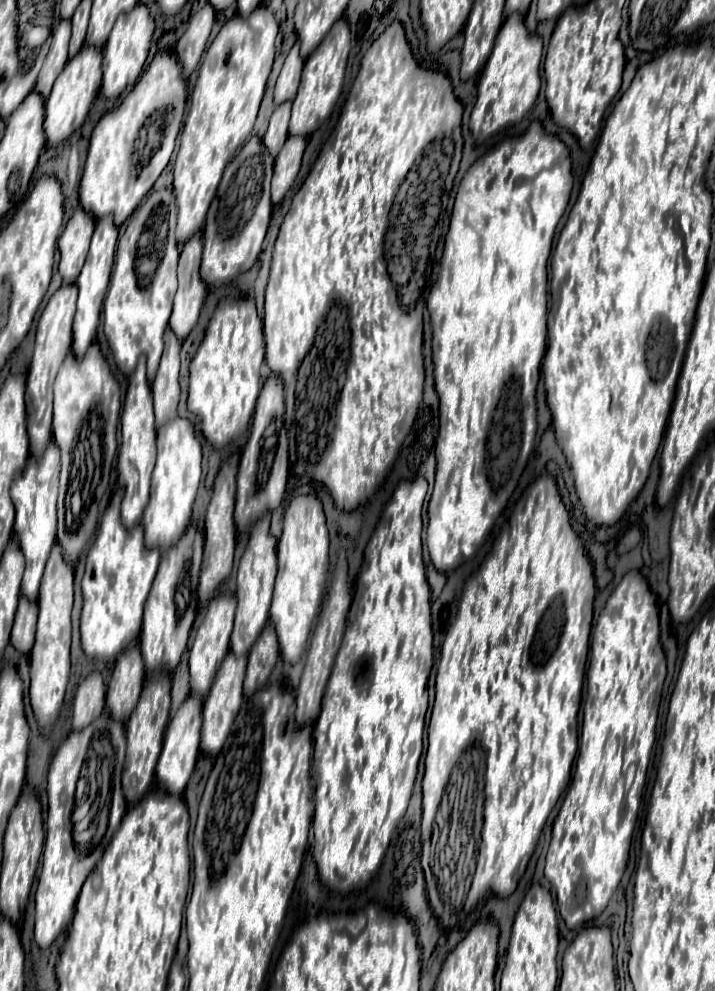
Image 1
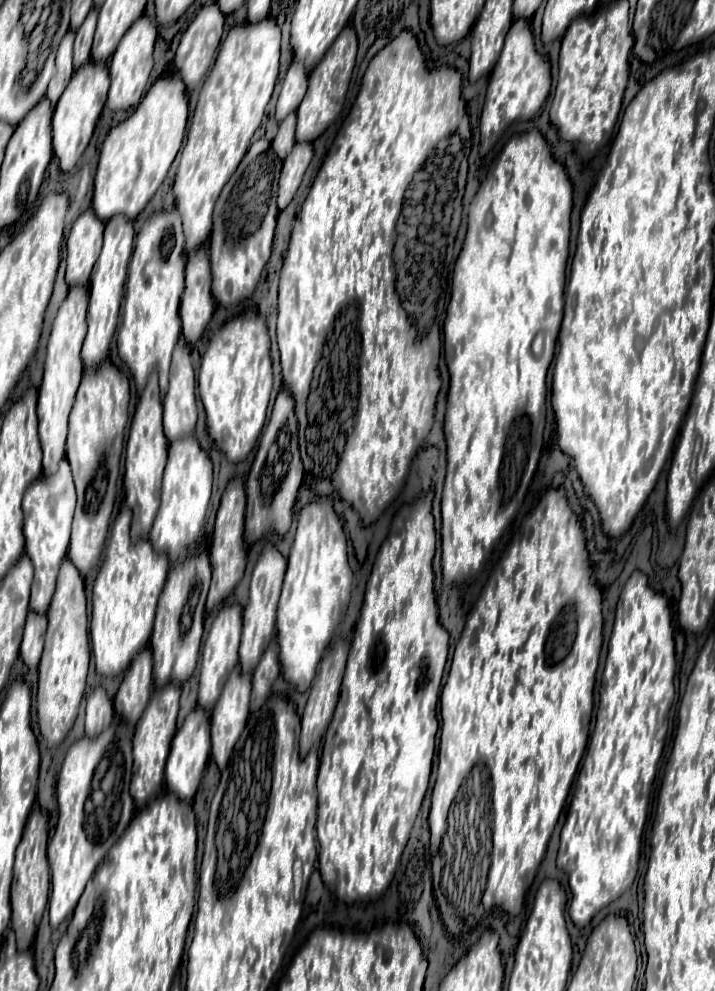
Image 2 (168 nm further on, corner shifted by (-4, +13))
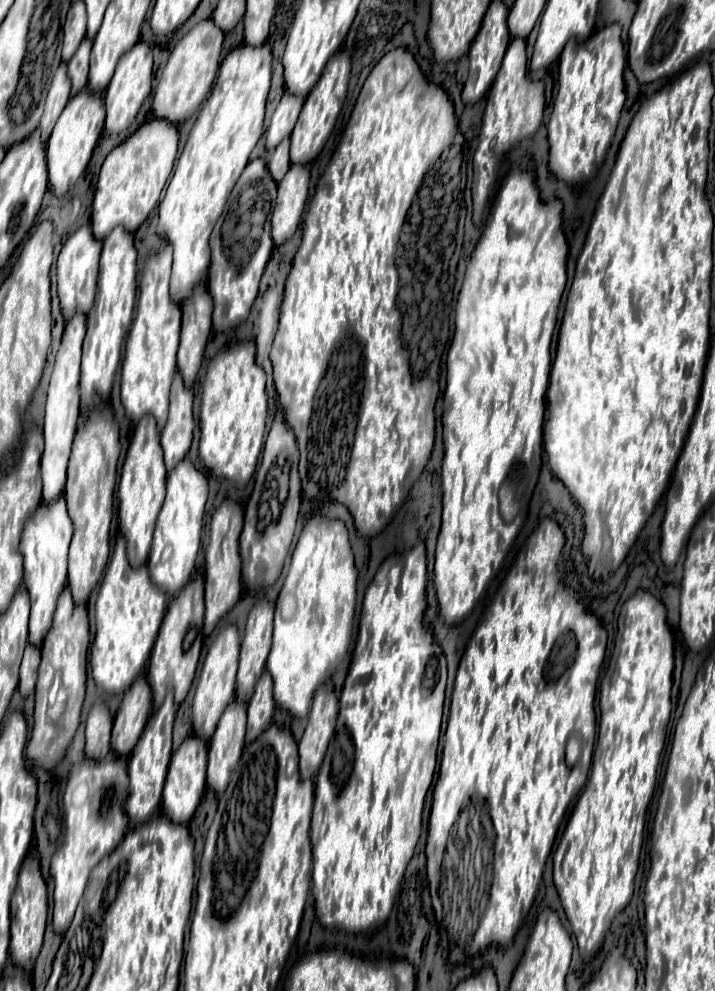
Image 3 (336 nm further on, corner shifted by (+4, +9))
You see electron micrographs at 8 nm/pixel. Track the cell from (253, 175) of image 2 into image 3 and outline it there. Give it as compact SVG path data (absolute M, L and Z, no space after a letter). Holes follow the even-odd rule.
M252 160L236 182L224 214L216 222L210 236L210 272L208 290L214 300L214 330L224 332L246 320L250 306L258 294L258 284L264 266L272 254L274 242L270 236L270 212L276 202L276 180L272 180L262 160Z

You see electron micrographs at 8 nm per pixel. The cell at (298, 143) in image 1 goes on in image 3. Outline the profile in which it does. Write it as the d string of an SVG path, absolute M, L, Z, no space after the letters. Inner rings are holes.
M292 164L292 168L288 168L288 176L280 180L278 198L272 212L272 238L276 246L288 240L300 226L308 198L308 182L310 172L304 164Z

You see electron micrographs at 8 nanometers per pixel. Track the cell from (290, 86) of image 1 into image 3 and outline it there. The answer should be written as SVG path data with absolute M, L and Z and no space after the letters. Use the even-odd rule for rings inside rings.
M288 90L284 92L276 112L272 114L272 120L270 120L270 126L266 130L266 148L272 152L276 148L276 144L284 138L284 136L290 136L294 124L296 124L296 118L300 114L300 108L304 104L304 98L300 96L292 96Z

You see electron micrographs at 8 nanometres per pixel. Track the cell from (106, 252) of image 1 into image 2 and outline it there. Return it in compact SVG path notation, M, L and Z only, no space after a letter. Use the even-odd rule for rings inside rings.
M114 216L106 222L104 230L104 248L94 266L90 278L90 306L88 306L88 336L82 346L82 360L86 368L100 366L110 354L110 342L114 338L120 306L124 300L124 284L128 278L128 262L134 252L134 226L126 216Z

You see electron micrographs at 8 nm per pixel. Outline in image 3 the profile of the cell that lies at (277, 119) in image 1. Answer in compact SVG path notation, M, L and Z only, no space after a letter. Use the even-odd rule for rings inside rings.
M284 138L284 140L276 146L276 150L272 152L272 156L270 156L270 160L268 160L268 172L272 174L272 178L274 178L276 182L278 182L278 180L286 174L286 170L290 168L288 146L290 146L290 140Z

